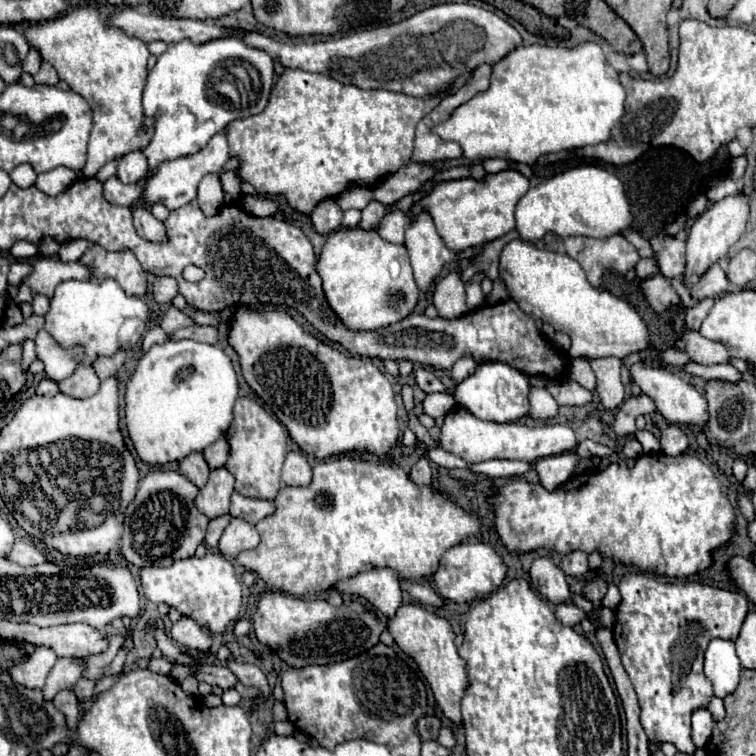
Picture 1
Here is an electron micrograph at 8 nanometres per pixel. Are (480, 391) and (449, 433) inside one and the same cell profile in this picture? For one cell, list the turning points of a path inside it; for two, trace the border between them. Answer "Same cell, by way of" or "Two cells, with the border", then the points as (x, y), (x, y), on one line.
Two cells, with the border (457, 403), (464, 405), (464, 408), (467, 408), (474, 416), (476, 416), (476, 418), (480, 418), (480, 420), (499, 423), (514, 423)

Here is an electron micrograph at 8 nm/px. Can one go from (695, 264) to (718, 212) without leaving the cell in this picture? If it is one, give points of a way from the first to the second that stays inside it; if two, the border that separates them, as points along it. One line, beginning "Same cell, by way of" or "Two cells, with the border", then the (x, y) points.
Same cell, by way of (698, 267)

